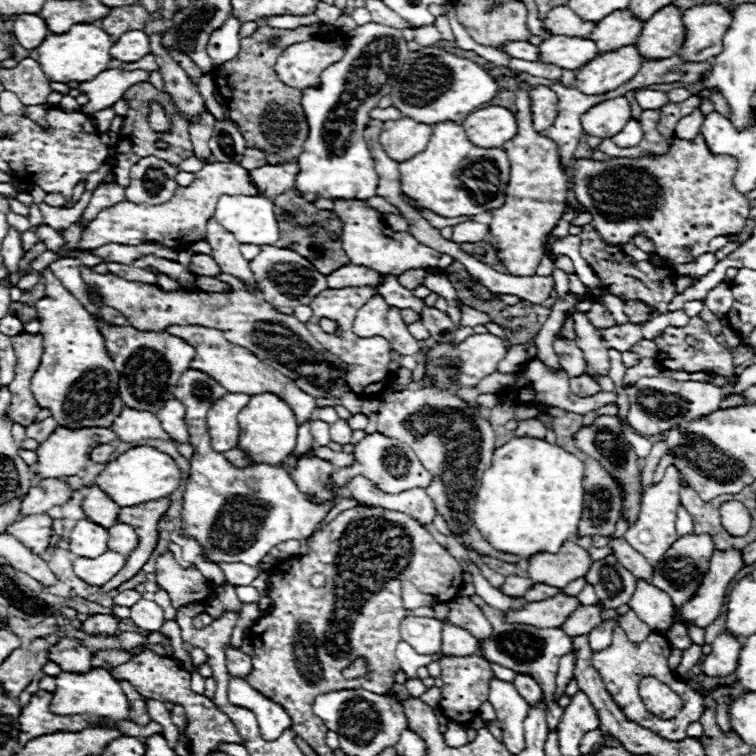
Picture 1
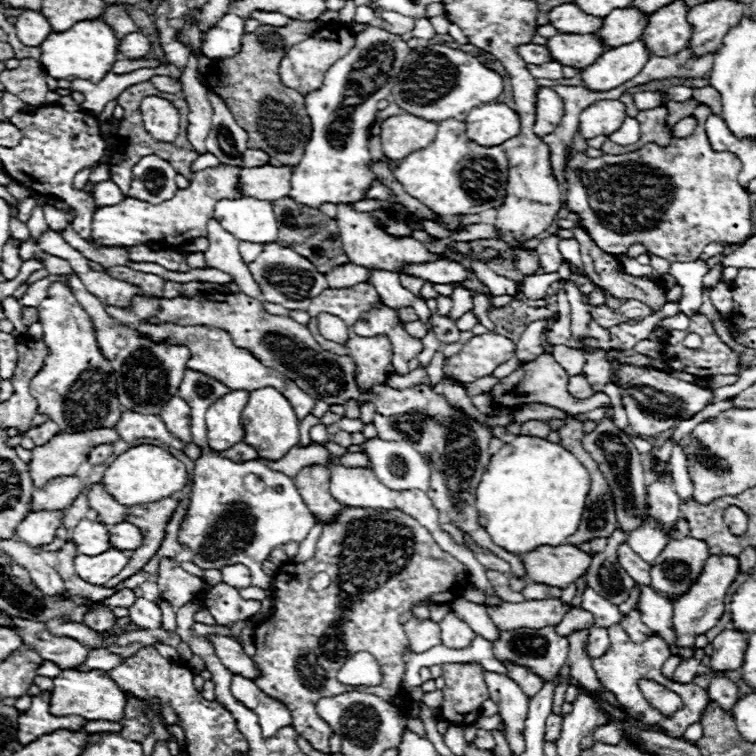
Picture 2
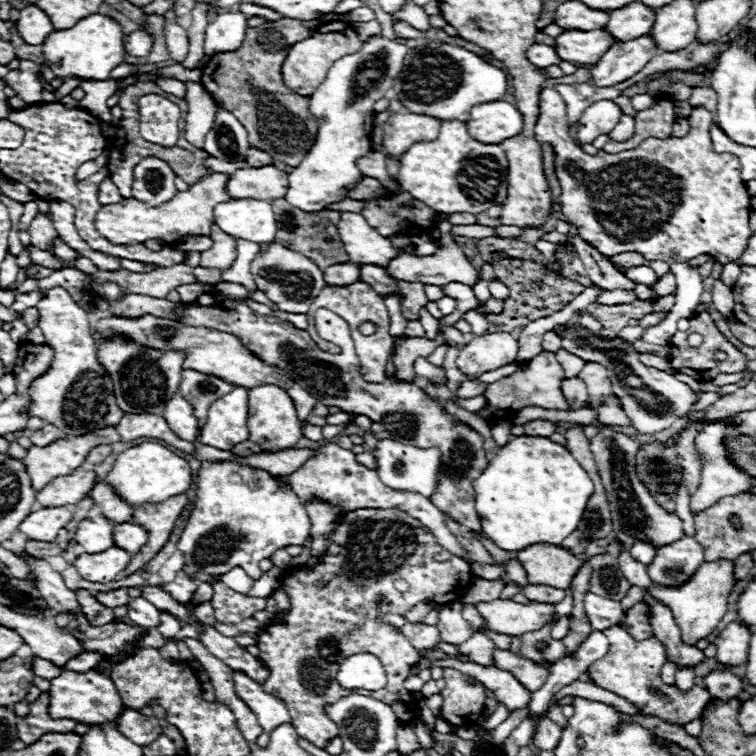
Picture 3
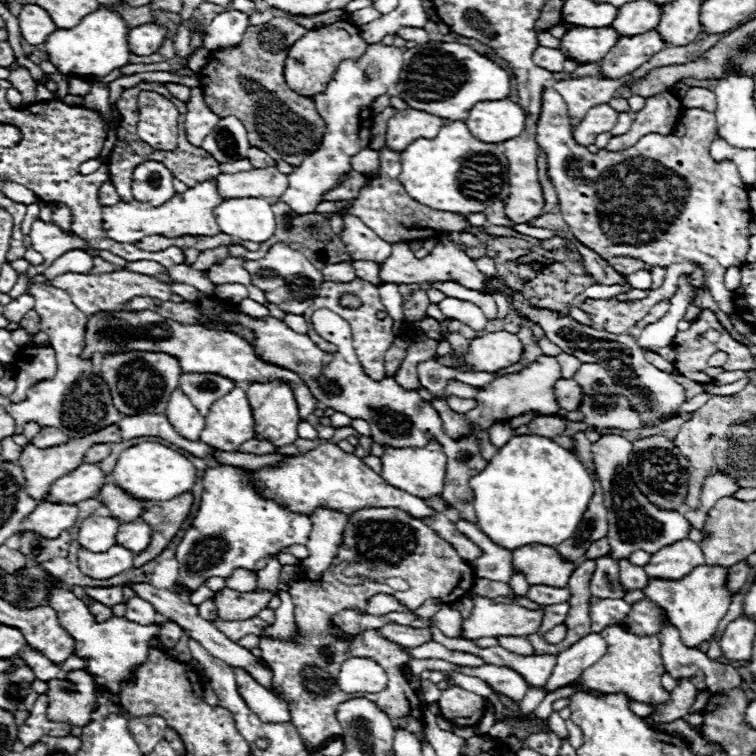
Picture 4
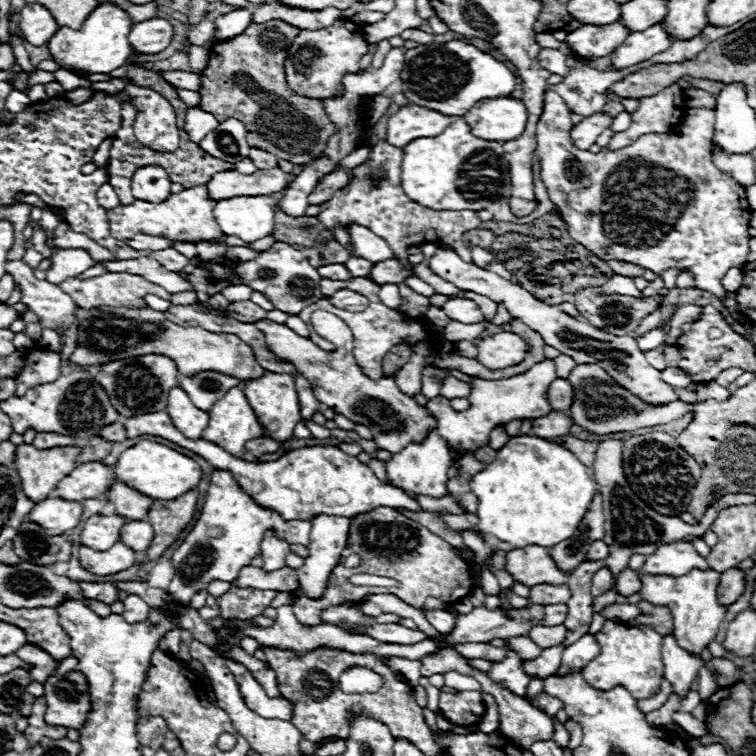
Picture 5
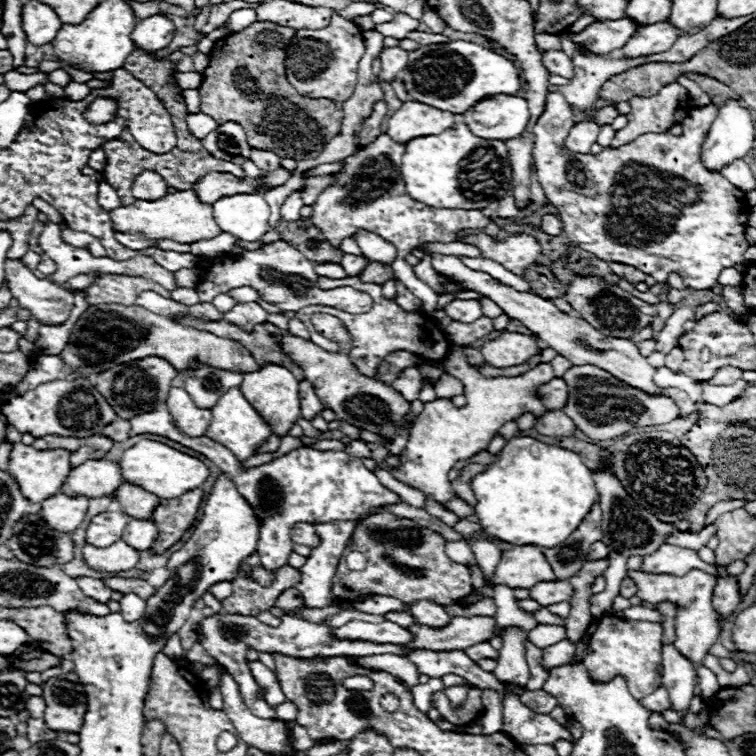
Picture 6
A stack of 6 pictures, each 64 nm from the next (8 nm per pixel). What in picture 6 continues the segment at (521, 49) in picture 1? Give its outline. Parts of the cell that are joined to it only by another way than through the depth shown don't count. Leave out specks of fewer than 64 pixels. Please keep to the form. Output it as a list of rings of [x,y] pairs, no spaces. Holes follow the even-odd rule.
[[[546,50],[542,56],[542,62],[550,74],[558,74],[564,78],[572,78],[572,74],[574,74],[572,58],[568,58],[562,50]]]

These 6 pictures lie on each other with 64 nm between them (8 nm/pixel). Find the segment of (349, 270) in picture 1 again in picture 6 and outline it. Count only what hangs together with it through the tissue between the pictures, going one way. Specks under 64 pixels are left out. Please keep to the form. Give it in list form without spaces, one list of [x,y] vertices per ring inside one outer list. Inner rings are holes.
[[[330,262],[316,264],[316,274],[318,276],[326,276],[326,278],[346,278],[346,274],[340,268],[340,264],[330,264]]]

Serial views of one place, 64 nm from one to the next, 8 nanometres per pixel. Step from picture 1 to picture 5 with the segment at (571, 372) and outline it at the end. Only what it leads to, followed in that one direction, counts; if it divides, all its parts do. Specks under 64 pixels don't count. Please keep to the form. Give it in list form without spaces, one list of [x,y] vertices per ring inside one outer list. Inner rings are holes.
[[[560,354],[554,358],[554,364],[556,364],[556,374],[558,378],[568,378],[570,370],[576,366],[576,362],[572,358],[568,358],[566,354]]]

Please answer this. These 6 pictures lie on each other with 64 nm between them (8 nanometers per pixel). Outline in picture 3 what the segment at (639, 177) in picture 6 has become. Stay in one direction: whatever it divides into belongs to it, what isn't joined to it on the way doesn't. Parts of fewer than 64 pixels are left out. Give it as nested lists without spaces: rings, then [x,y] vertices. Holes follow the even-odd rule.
[[[542,88],[540,92],[540,116],[538,116],[538,122],[536,122],[536,140],[538,142],[548,142],[554,150],[554,168],[556,168],[556,178],[560,182],[560,206],[562,206],[562,214],[566,216],[566,222],[570,222],[574,228],[578,228],[576,232],[580,234],[580,238],[584,238],[586,242],[590,242],[592,246],[596,246],[596,250],[600,250],[600,254],[606,254],[608,258],[614,256],[614,254],[622,254],[622,252],[638,252],[642,254],[646,260],[654,262],[654,260],[662,260],[666,264],[674,264],[674,262],[688,262],[696,256],[702,256],[702,254],[708,254],[714,262],[720,262],[720,264],[730,264],[730,262],[736,262],[736,258],[740,258],[740,254],[746,250],[748,246],[748,240],[750,236],[754,234],[748,226],[748,218],[750,218],[750,194],[746,192],[746,186],[740,178],[740,162],[738,158],[734,158],[732,154],[714,154],[712,150],[712,140],[710,140],[710,126],[714,124],[714,114],[708,112],[706,108],[694,108],[692,114],[688,116],[688,124],[690,124],[690,132],[682,138],[666,138],[666,140],[660,140],[660,138],[646,138],[644,142],[640,142],[640,146],[632,148],[632,150],[624,150],[624,152],[618,152],[618,154],[608,154],[604,150],[600,150],[600,154],[596,156],[590,156],[582,150],[582,146],[578,146],[572,136],[570,136],[570,126],[568,126],[568,118],[566,118],[566,104],[564,100],[560,98],[560,94],[552,88]],[[716,280],[716,286],[712,290],[712,302],[718,312],[722,312],[726,318],[732,316],[734,300],[732,300],[732,288],[728,288],[722,280]]]

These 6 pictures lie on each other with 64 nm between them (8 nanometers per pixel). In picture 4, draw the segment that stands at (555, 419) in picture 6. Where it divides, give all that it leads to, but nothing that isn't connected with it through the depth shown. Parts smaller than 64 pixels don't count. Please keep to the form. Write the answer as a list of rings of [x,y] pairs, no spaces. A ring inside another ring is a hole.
[[[538,416],[528,424],[528,428],[530,434],[544,434],[546,438],[554,438],[566,430],[566,424],[568,422],[560,416]]]

